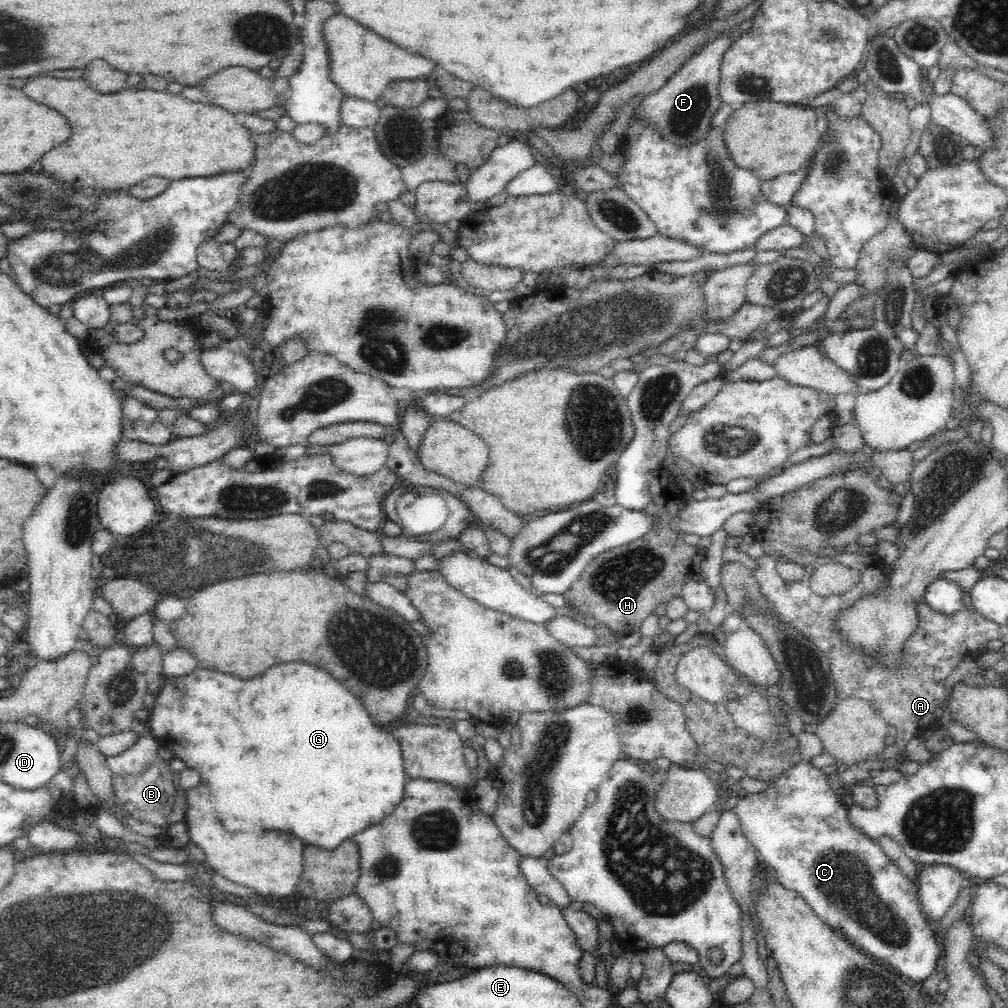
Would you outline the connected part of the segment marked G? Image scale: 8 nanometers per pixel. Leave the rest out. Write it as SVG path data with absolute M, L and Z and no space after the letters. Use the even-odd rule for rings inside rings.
M304 662L276 664L268 668L268 672L252 680L238 680L234 676L226 676L222 672L197 666L186 676L165 676L159 691L150 692L150 694L154 695L154 704L148 710L147 718L151 734L162 747L170 750L174 758L182 760L187 770L200 773L201 784L208 784L212 792L212 804L218 819L222 820L224 828L230 832L262 834L266 830L286 830L286 832L294 832L300 840L306 840L308 845L329 851L338 847L344 840L352 839L355 834L365 828L378 824L384 817L388 817L402 800L404 785L408 778L404 774L400 745L396 739L392 738L388 730L378 728L372 723L366 708L360 704L360 700L354 694L344 690L344 686L340 686L338 680L334 680L332 676L328 676L328 672L316 666L310 666Z

